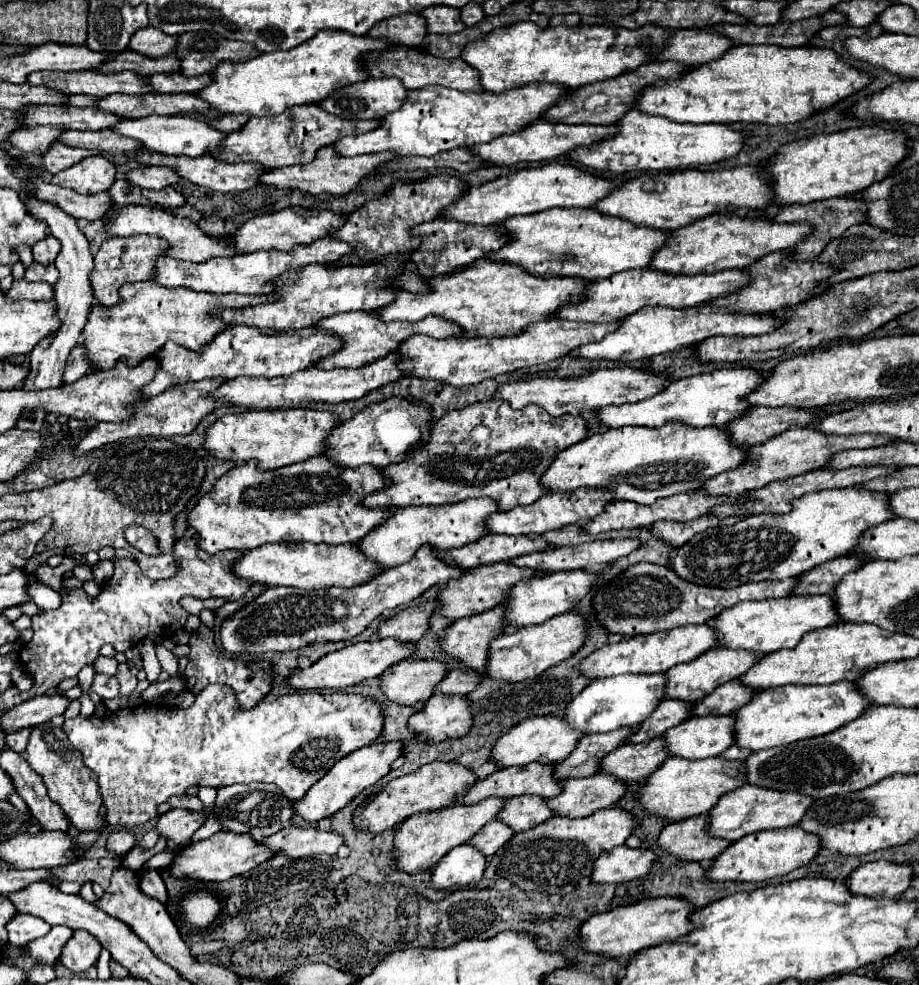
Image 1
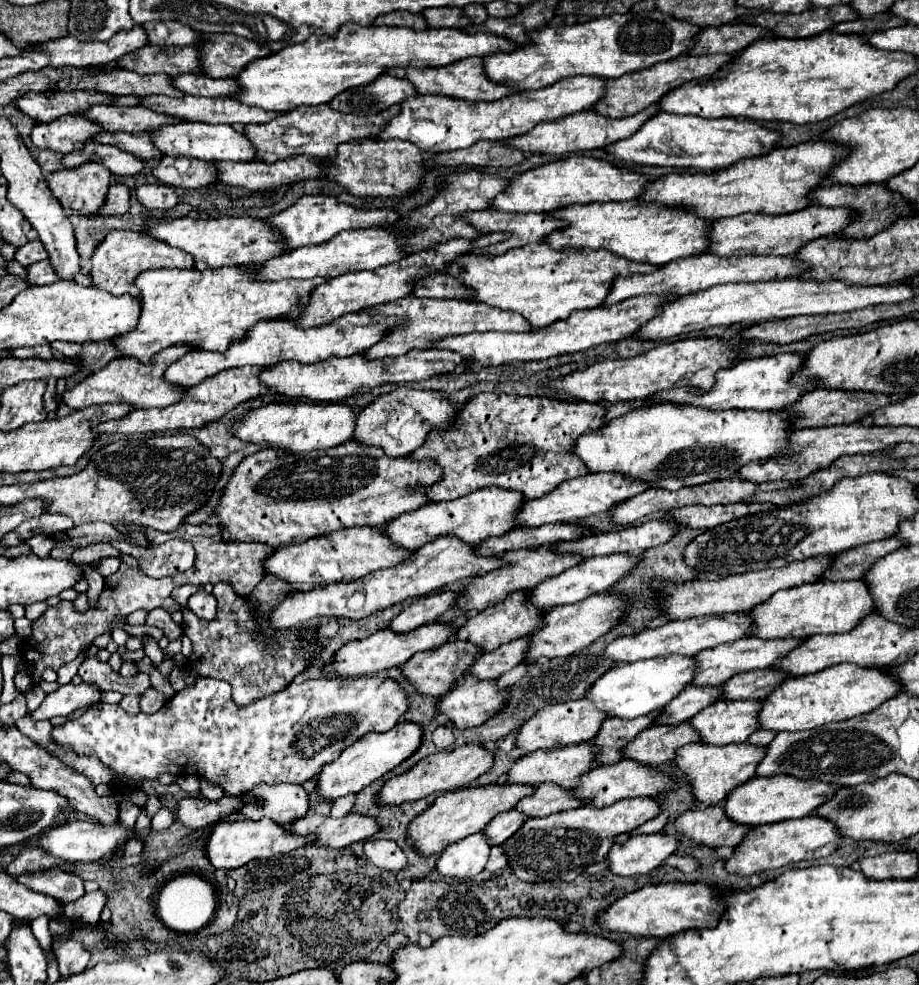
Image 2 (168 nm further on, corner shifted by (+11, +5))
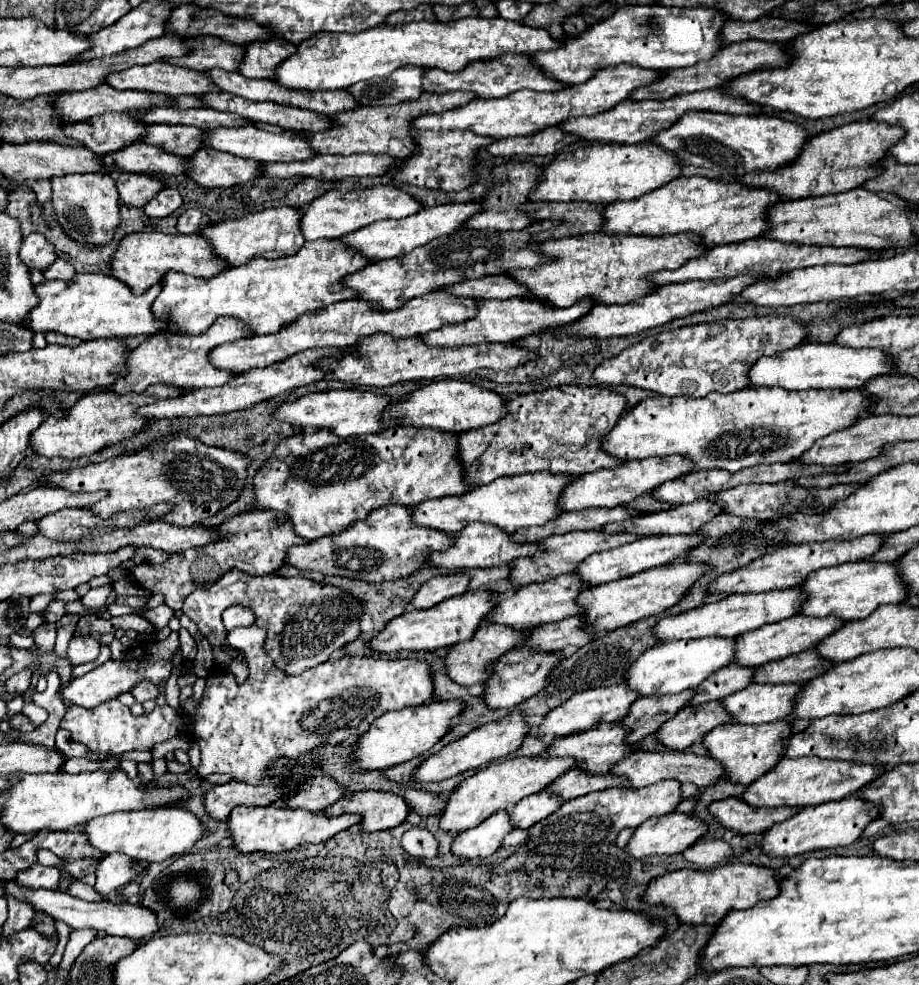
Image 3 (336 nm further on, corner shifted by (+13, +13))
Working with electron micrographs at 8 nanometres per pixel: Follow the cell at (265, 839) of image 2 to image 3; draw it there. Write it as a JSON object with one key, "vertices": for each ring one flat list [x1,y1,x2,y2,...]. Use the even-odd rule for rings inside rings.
{"vertices":[[281,805,271,807,235,807,229,817,229,831,235,839,235,849,241,853,253,853,253,851,265,851,265,853,279,853,289,851,305,843,321,843,337,833,357,825,361,821,361,815,327,815,327,813,313,813,307,809,291,809]]}

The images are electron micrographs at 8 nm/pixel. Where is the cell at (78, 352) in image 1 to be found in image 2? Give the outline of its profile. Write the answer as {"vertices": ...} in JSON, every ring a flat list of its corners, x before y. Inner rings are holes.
{"vertices":[[57,341,55,345,51,345,55,351,59,351,59,353,63,353,65,357,77,357,79,353,81,353,81,345,75,345,75,343,61,343,61,341]]}

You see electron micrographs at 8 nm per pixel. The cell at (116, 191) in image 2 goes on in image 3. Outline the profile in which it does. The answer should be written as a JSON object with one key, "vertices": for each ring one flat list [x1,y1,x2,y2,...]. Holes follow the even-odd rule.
{"vertices":[[119,173,119,197,125,205,145,207,163,189,165,183,159,181,155,175]]}

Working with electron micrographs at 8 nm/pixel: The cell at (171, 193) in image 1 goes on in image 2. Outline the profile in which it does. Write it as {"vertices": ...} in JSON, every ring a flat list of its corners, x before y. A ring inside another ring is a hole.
{"vertices":[[153,183,153,185,141,185,137,187,137,199,141,205,145,205,149,211,153,209,171,209,177,205,177,193,169,185]]}

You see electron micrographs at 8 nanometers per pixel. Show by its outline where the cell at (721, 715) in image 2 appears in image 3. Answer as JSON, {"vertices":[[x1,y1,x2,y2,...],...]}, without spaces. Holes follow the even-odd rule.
{"vertices":[[751,683,749,687,721,699,725,709,737,723,769,723,785,719,793,713,795,697,801,693,799,683,761,685]]}

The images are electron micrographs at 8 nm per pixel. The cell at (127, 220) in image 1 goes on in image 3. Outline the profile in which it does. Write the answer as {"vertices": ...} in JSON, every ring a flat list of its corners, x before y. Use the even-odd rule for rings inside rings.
{"vertices":[[273,207,245,215,241,219,221,221,205,227,201,235,205,235,211,241,215,253,221,259,225,259,229,265,245,265,255,257,265,257,265,259,287,257,297,253,297,249,303,247,305,243,301,233,301,209,297,207]]}

